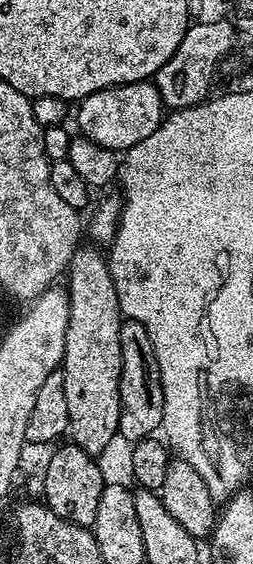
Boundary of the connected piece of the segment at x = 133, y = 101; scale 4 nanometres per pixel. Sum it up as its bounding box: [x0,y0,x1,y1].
[75,81,167,153]

